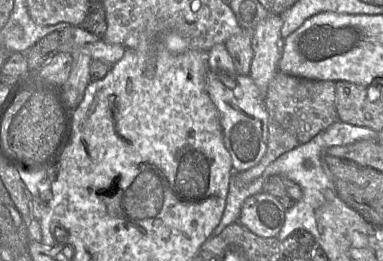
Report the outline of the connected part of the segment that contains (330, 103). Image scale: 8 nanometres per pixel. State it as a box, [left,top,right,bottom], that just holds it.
[235,72,337,186]

